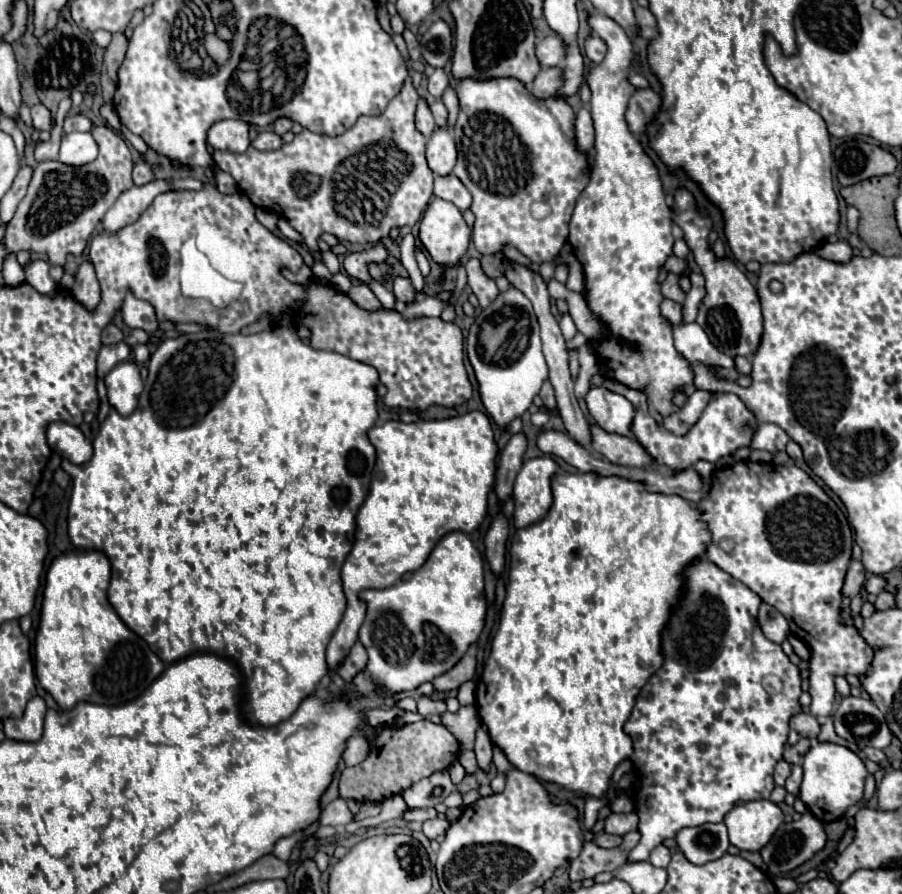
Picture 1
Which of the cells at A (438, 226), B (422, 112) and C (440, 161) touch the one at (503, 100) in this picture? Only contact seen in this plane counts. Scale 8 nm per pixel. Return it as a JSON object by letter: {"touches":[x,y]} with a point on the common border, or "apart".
{"A":{"touches":[470,236]},"B":"apart","C":{"touches":[456,150]}}

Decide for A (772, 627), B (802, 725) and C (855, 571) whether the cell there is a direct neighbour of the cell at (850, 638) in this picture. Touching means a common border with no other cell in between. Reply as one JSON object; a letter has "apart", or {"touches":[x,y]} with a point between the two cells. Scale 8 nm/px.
{"A":{"touches":[780,613]},"B":{"touches":[814,716]},"C":{"touches":[844,579]}}

